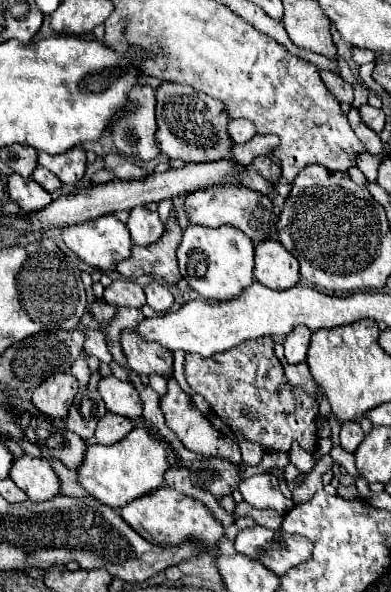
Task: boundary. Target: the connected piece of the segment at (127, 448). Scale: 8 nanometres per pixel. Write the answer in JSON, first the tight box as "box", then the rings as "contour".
{"box":[78,427,176,509],"contour":[[[134,427],[122,441],[114,445],[88,445],[84,461],[78,467],[78,485],[92,495],[102,505],[118,509],[140,495],[158,489],[164,483],[164,471],[176,463],[172,447],[160,439],[152,437],[146,427]]]}

